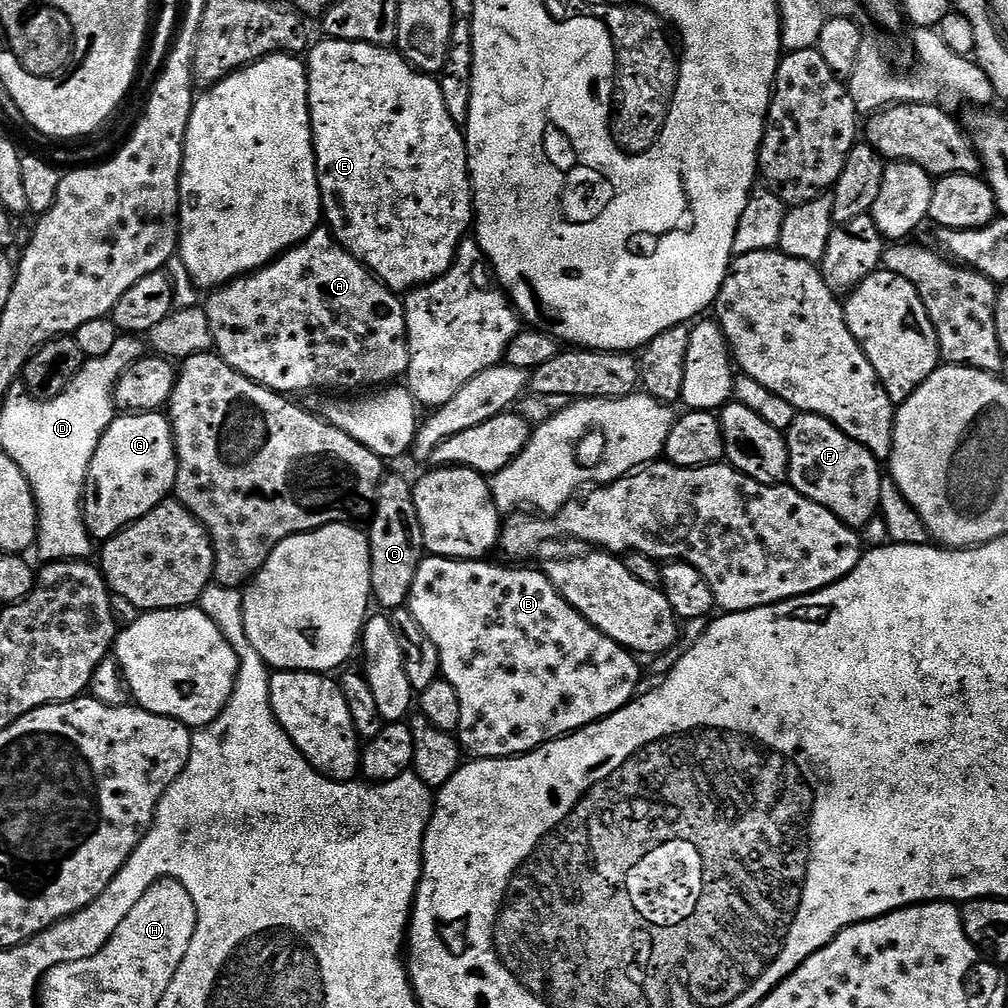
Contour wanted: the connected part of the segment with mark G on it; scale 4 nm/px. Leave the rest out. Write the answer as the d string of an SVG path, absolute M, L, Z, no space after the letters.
M163 411L130 412L120 414L110 422L102 434L98 448L90 461L86 474L84 499L84 525L93 541L103 542L129 528L138 518L150 514L160 503L173 495L176 487L176 443L172 437L172 423Z

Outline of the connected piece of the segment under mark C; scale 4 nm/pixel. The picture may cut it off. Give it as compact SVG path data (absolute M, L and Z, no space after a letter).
M385 475L378 490L376 512L373 514L370 527L367 529L369 544L370 582L372 583L371 599L380 603L384 610L402 608L407 605L414 574L424 561L426 549L422 522L418 522L418 510L414 510L413 481L404 476Z

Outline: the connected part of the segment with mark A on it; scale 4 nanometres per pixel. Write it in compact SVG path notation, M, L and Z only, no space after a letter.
M327 227L317 228L310 238L306 238L284 255L276 257L272 263L259 268L256 272L250 272L246 276L240 276L237 280L231 280L223 284L221 288L211 293L208 304L203 305L206 318L209 319L210 334L213 335L214 351L217 356L222 357L230 367L238 370L246 378L250 378L255 384L261 384L272 392L281 394L293 394L292 392L316 392L319 388L325 388L328 394L348 394L351 388L356 390L376 390L381 386L391 385L393 382L405 375L408 371L410 354L408 353L408 335L406 334L406 318L404 317L403 299L385 284L380 283L375 276L369 272L368 267L356 260L345 248L338 243Z

